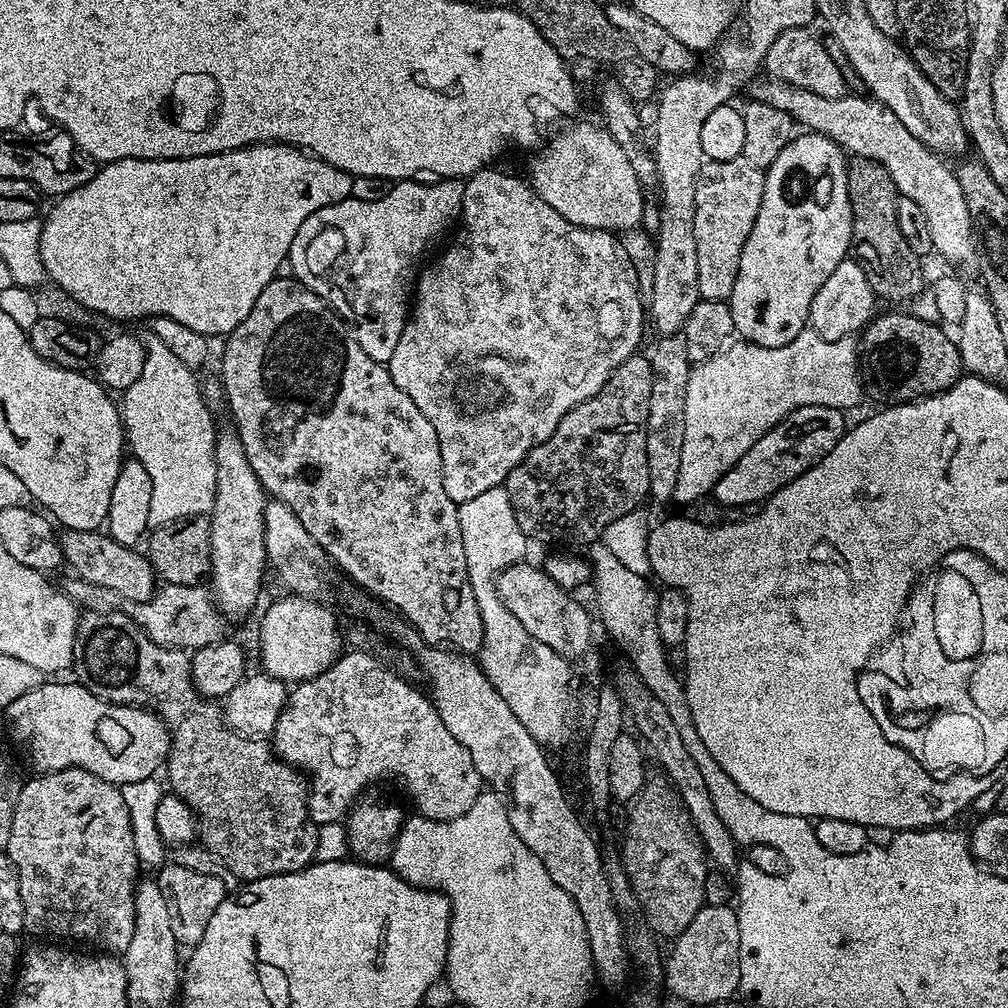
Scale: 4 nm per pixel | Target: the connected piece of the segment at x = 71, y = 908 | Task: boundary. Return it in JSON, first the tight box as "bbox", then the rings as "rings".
{"bbox":[6,768,141,954],"rings":[[[67,768],[57,772],[42,772],[33,775],[33,780],[28,780],[19,785],[16,793],[16,805],[14,814],[10,822],[10,838],[6,854],[10,862],[15,866],[18,874],[18,886],[22,894],[24,903],[24,919],[36,928],[45,928],[48,932],[53,932],[56,936],[61,936],[64,940],[81,940],[84,944],[89,944],[89,949],[100,954],[123,954],[130,946],[130,938],[134,938],[134,894],[138,883],[136,868],[141,867],[140,860],[136,857],[136,847],[132,837],[132,827],[130,826],[130,816],[126,810],[126,802],[122,798],[120,788],[115,784],[106,782],[94,774],[90,774],[81,768]]]}

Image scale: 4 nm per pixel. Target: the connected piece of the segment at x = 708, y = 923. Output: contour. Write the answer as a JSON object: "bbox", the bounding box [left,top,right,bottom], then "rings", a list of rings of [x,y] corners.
{"bbox":[662,903,740,1006],"rings":[[[705,903],[694,914],[694,922],[671,941],[672,953],[667,953],[662,964],[662,984],[672,996],[688,1004],[714,1006],[723,1000],[731,1001],[740,986],[738,950],[738,918],[735,907]]]}

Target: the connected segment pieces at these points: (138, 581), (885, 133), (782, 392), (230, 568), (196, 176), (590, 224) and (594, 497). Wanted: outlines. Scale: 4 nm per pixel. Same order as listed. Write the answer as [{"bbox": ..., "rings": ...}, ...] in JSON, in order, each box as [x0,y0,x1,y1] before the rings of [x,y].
[{"bbox":[59,530,158,605],"rings":[[[64,530],[59,533],[60,549],[64,555],[64,564],[72,567],[84,580],[121,596],[124,600],[132,600],[133,605],[149,600],[158,587],[155,568],[148,561],[147,555],[136,553],[132,546],[119,544],[103,531],[73,532]]]},{"bbox":[747,79,978,264],"rings":[[[763,79],[749,86],[747,95],[751,99],[778,106],[778,110],[786,110],[786,114],[790,114],[799,127],[801,124],[801,129],[821,132],[853,157],[864,156],[886,166],[901,196],[922,206],[926,222],[930,225],[933,249],[937,253],[940,251],[952,264],[977,263],[978,237],[966,206],[966,194],[962,194],[955,171],[951,167],[948,169],[944,165],[947,163],[937,153],[910,134],[910,130],[898,122],[898,114],[867,95],[845,94],[838,98],[822,98],[822,94],[802,90],[781,80]]]},{"bbox":[672,330,864,504],"rings":[[[805,330],[786,346],[758,346],[732,342],[717,356],[695,365],[689,371],[684,407],[682,460],[678,462],[678,478],[672,500],[692,504],[699,496],[708,496],[717,482],[764,434],[799,407],[834,407],[849,410],[864,396],[860,385],[862,360],[855,339],[827,340],[818,333]]]},{"bbox":[210,430,268,618],"rings":[[[229,430],[229,432],[221,431],[219,435],[216,437],[216,493],[214,494],[214,506],[212,507],[212,511],[210,513],[210,519],[212,521],[212,533],[210,534],[210,542],[212,543],[212,570],[210,573],[210,591],[212,593],[213,600],[216,601],[216,607],[220,609],[221,617],[229,618],[228,616],[244,616],[248,611],[251,610],[252,607],[256,604],[256,599],[260,596],[260,583],[264,580],[264,568],[266,572],[266,565],[268,564],[268,555],[266,554],[266,546],[264,545],[264,505],[266,503],[266,493],[262,485],[260,485],[260,479],[254,474],[254,470],[250,466],[250,462],[246,456],[246,450],[242,446],[242,442],[240,441],[240,433],[235,430]]]},{"bbox":[40,144,352,338],"rings":[[[251,144],[248,148],[235,148],[229,152],[219,152],[218,154],[210,154],[209,156],[195,156],[194,158],[186,158],[185,160],[139,160],[138,158],[126,158],[125,160],[114,160],[105,163],[103,166],[97,167],[94,178],[90,178],[90,182],[86,182],[86,186],[78,186],[70,194],[59,197],[55,201],[56,204],[48,212],[48,217],[43,217],[40,226],[40,257],[44,263],[44,270],[49,281],[53,280],[66,295],[72,300],[77,300],[84,308],[89,308],[92,312],[97,312],[100,316],[109,316],[112,320],[140,320],[151,318],[154,316],[165,316],[166,318],[174,318],[178,322],[190,326],[190,330],[198,330],[198,334],[209,338],[227,337],[228,333],[233,332],[238,326],[238,322],[242,322],[246,318],[246,314],[250,314],[250,310],[254,310],[254,302],[258,298],[258,294],[262,294],[262,290],[270,281],[277,279],[280,263],[283,265],[288,258],[288,251],[294,242],[294,234],[298,234],[298,226],[302,226],[302,222],[306,222],[306,218],[310,218],[310,214],[314,214],[318,210],[322,210],[327,204],[337,204],[343,200],[349,199],[352,194],[352,177],[348,173],[343,172],[338,166],[332,166],[330,162],[320,160],[314,155],[304,151],[302,148],[293,148],[291,144]]]},{"bbox":[528,121,644,232],"rings":[[[571,121],[566,128],[562,129],[534,158],[530,164],[530,174],[528,174],[529,184],[544,202],[547,202],[558,212],[562,214],[571,224],[578,225],[580,228],[602,229],[604,231],[625,232],[635,229],[644,214],[644,189],[638,182],[637,174],[634,172],[633,164],[629,160],[621,144],[613,138],[603,125],[599,123]]]},{"bbox":[502,354,652,544],"rings":[[[637,354],[629,358],[626,362],[619,364],[608,376],[608,381],[604,383],[604,388],[598,390],[598,394],[591,396],[586,402],[575,404],[564,415],[562,422],[546,438],[546,442],[534,445],[531,450],[510,470],[510,474],[504,479],[502,487],[510,498],[510,506],[514,510],[514,518],[518,518],[518,526],[523,530],[529,541],[545,540],[548,544],[584,544],[595,541],[603,533],[610,522],[622,518],[626,514],[637,511],[640,503],[648,496],[648,463],[646,462],[646,438],[648,437],[648,415],[650,414],[650,390],[652,389],[652,361],[647,355]]]}]

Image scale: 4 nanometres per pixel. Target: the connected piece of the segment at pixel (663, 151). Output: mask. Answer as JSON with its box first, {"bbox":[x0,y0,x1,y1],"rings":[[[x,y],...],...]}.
{"bbox":[646,39,762,336],"rings":[[[725,39],[723,43],[719,45],[720,48],[720,64],[724,69],[721,70],[717,76],[712,76],[709,80],[691,80],[693,77],[688,74],[680,74],[675,77],[676,80],[673,84],[668,84],[662,91],[659,93],[660,101],[656,104],[656,148],[654,147],[654,159],[656,161],[656,173],[658,174],[658,178],[660,179],[660,187],[658,189],[658,195],[661,196],[660,200],[660,229],[657,232],[654,232],[654,251],[652,253],[652,287],[650,289],[650,295],[652,297],[647,297],[646,300],[646,308],[650,313],[650,324],[657,328],[657,333],[660,336],[670,336],[674,333],[677,333],[680,329],[683,329],[684,323],[686,322],[686,318],[690,314],[690,310],[694,310],[694,306],[699,302],[700,291],[698,290],[698,249],[694,246],[694,190],[696,189],[696,179],[698,178],[698,174],[700,173],[700,168],[704,163],[706,163],[706,157],[704,155],[704,151],[702,150],[702,126],[706,122],[706,118],[710,118],[710,114],[715,110],[718,106],[722,106],[723,104],[729,103],[733,98],[732,95],[735,94],[736,90],[740,86],[740,75],[743,72],[748,72],[752,67],[759,65],[762,60],[762,52],[758,47],[751,48],[748,44],[739,44],[736,40],[728,40]]]}

